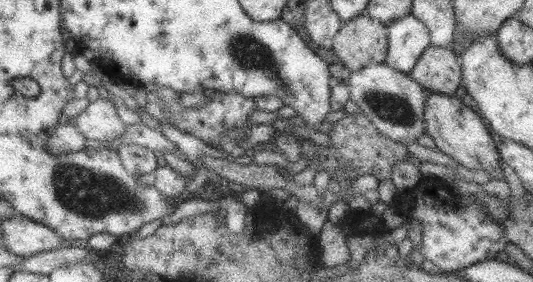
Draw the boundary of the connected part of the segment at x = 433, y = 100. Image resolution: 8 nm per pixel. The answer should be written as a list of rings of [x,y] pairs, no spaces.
[[[426,88],[425,90],[427,90],[423,113],[425,131],[433,138],[437,148],[467,169],[485,171],[491,180],[505,180],[498,146],[495,144],[489,127],[487,128],[485,125],[486,121],[480,114],[463,104],[463,101],[455,95],[435,93],[435,91]]]

